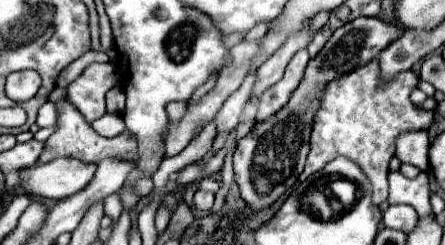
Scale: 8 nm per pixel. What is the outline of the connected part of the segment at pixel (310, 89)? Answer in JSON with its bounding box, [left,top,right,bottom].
[234,18,404,212]

